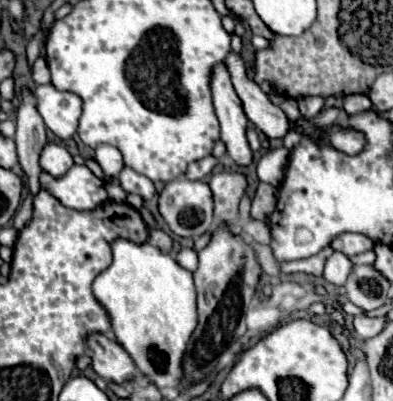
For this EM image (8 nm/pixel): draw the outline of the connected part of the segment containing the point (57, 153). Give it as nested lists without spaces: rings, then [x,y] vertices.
[[[47,144],[41,156],[41,168],[51,174],[53,178],[61,178],[67,174],[67,170],[73,166],[71,154],[59,146],[59,144]]]

